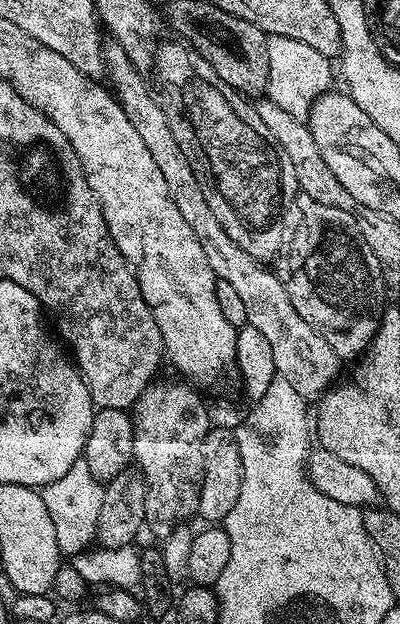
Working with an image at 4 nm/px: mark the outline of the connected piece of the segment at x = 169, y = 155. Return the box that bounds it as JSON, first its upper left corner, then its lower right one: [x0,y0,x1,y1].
[104,41,339,401]

